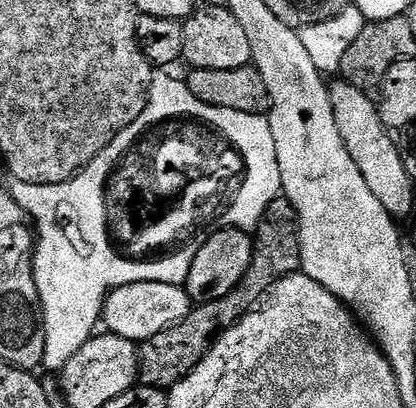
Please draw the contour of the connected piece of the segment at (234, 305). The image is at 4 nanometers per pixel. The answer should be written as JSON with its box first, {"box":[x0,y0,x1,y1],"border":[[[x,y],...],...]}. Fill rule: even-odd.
{"box":[139,196,300,391],"border":[[[281,196],[266,208],[262,220],[255,226],[250,268],[239,284],[218,300],[193,305],[178,326],[139,343],[139,381],[162,391],[177,386],[207,356],[213,342],[253,309],[274,283],[300,269],[300,224],[291,200]]]}

